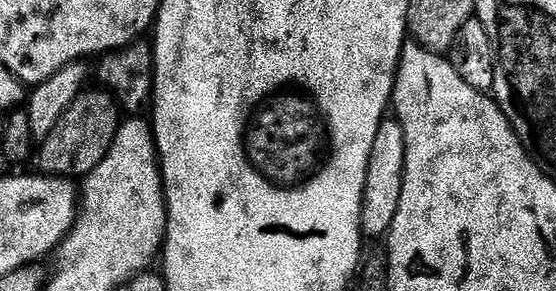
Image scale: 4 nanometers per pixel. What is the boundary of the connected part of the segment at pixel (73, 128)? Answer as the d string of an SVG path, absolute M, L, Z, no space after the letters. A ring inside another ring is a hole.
M100 91L101 93L88 92L81 92L80 96L74 99L74 103L70 103L70 107L64 112L62 119L58 119L54 131L50 131L48 138L39 146L39 172L43 176L83 179L88 176L90 171L94 171L94 167L98 167L98 163L102 163L102 159L106 159L106 151L110 151L110 143L114 143L114 135L122 120L122 110L116 104L116 99L111 93L107 91Z

